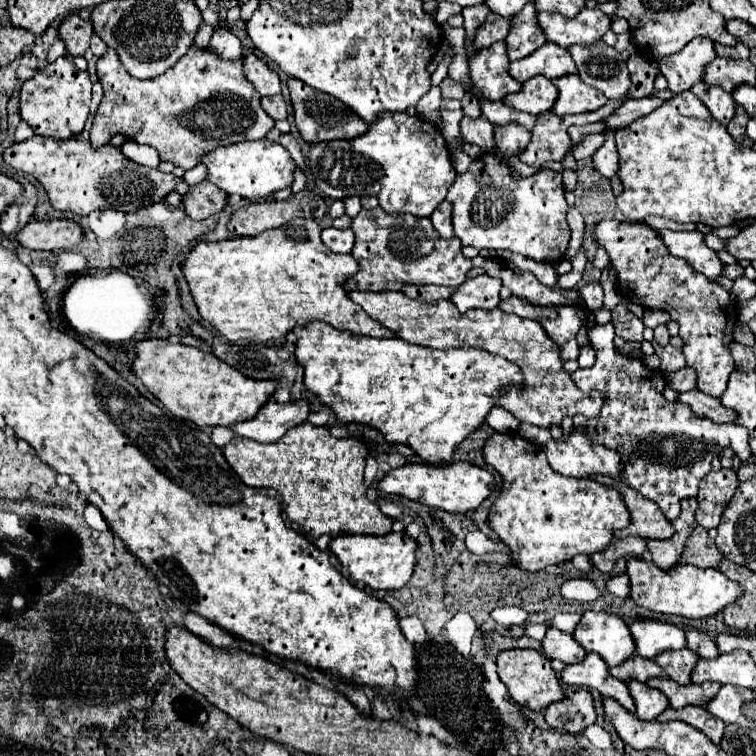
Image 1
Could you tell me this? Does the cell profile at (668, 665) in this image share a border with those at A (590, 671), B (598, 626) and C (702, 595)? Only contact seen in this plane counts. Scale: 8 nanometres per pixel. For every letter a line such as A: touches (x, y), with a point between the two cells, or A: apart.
A: apart
B: apart
C: apart

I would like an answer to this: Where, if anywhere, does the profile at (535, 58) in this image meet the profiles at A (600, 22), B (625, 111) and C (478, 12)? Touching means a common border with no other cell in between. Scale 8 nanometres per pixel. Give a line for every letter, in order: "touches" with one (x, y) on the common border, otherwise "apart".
A: touches (557, 44)
B: apart
C: apart

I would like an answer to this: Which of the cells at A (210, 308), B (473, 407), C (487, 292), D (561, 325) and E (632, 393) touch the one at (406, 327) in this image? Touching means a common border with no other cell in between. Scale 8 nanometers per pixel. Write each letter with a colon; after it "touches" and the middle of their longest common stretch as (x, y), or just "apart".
A: touches (370, 315)
B: touches (473, 347)
C: touches (469, 309)
D: touches (541, 327)
E: touches (587, 391)

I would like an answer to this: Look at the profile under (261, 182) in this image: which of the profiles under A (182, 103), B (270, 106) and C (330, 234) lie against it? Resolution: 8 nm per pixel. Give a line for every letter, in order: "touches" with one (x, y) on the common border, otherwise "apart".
A: touches (230, 144)
B: apart
C: apart

